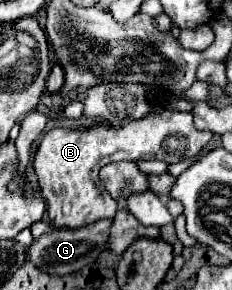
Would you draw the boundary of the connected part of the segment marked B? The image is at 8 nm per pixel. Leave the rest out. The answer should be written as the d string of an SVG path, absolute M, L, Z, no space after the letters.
M159 109L155 113L149 113L145 119L133 121L129 125L123 127L105 127L105 125L93 125L85 131L69 131L69 129L51 129L45 133L43 141L39 143L37 151L35 151L35 159L33 159L33 169L35 175L39 179L41 185L41 195L47 199L47 207L49 207L49 217L53 221L55 227L83 227L87 223L99 221L99 219L111 219L117 211L117 201L109 197L107 189L99 189L99 171L107 165L113 163L109 161L115 153L123 155L123 159L131 159L131 161L151 161L151 159L159 159L165 163L179 163L185 161L189 157L193 157L195 153L199 153L213 135L203 135L201 131L195 129L193 125L193 115L191 113L183 113L183 111L171 111L171 109Z

